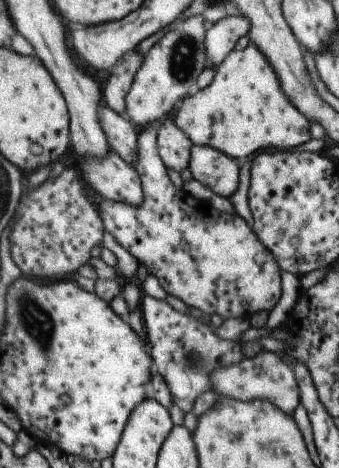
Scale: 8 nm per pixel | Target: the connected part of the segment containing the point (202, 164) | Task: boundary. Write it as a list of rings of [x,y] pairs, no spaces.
[[[191,145],[187,169],[192,179],[227,198],[239,183],[239,166],[233,158],[205,145]]]

